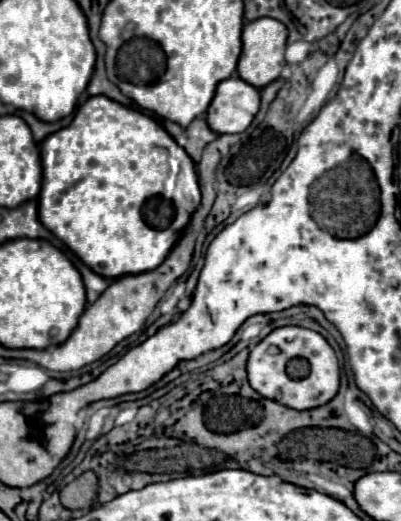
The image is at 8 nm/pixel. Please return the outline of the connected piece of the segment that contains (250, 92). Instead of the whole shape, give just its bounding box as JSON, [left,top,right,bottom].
[207,76,259,134]

